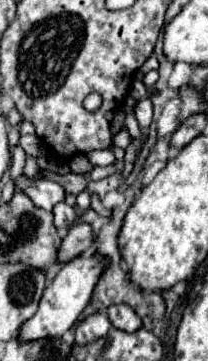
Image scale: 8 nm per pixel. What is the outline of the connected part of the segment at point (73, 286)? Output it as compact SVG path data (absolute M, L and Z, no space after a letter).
M103 255L77 257L61 265L61 271L57 273L57 277L45 287L45 293L39 301L39 311L19 327L19 341L25 343L25 341L47 339L47 337L61 337L67 329L71 329L79 319L79 315L83 313L85 305L89 303L91 293L97 285L97 279L105 271L105 267L107 267L107 259Z

